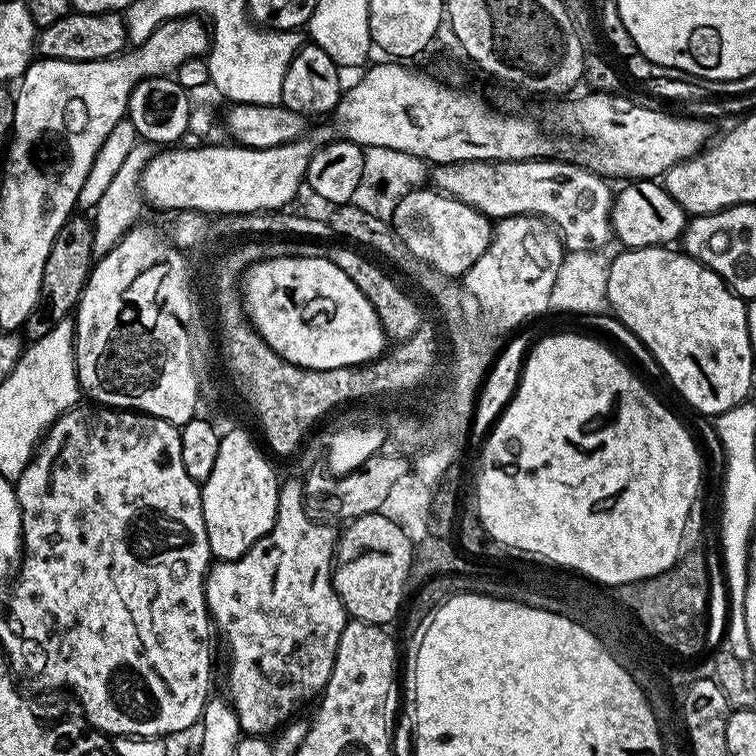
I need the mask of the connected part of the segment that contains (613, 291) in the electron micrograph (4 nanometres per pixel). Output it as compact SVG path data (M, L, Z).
M653 246L651 248L629 248L620 250L620 253L611 257L609 266L609 278L606 279L607 307L612 307L612 312L648 347L648 352L660 363L662 371L668 375L668 380L680 391L680 396L692 408L705 412L709 418L721 416L726 410L730 410L736 404L743 404L749 399L748 391L752 388L752 356L754 350L750 346L750 330L748 329L748 304L737 296L722 277L714 270L710 270L705 264L700 264L692 256L683 250L677 250L672 246Z

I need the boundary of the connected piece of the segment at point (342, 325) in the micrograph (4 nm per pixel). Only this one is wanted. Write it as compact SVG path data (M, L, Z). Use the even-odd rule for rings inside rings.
M274 257L257 261L243 273L242 299L244 314L256 333L286 362L300 368L322 372L371 365L385 351L386 328L374 306L370 306L366 294L350 282L347 274L326 257Z

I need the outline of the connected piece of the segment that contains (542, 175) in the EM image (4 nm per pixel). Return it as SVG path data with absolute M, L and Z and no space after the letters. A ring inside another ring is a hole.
M545 158L543 160L463 160L457 164L442 164L431 169L431 183L435 185L439 191L453 196L458 202L466 202L466 206L470 206L474 210L478 210L483 216L491 218L493 221L505 220L508 216L539 216L543 218L558 233L565 249L568 252L590 251L594 252L603 249L609 239L613 239L612 231L612 201L614 199L614 188L611 188L609 181L605 177L600 176L596 172L592 172L589 168L581 168L579 164L573 164L566 160L554 160Z

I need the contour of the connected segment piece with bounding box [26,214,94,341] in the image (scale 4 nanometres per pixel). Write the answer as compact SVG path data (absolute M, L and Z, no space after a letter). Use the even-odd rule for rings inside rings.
M73 214L68 217L62 230L58 230L58 238L54 238L54 246L50 246L50 258L46 258L46 270L42 270L39 310L32 313L26 325L29 341L37 340L46 335L53 323L65 319L80 301L80 295L86 286L88 274L94 263L92 255L93 227L93 221L87 215Z

